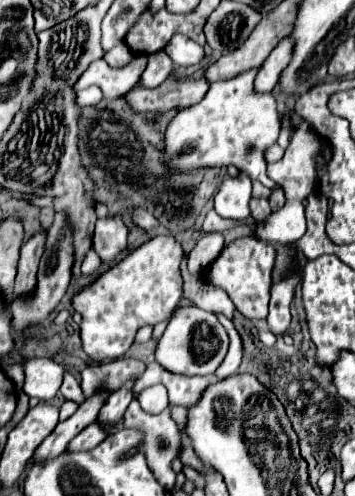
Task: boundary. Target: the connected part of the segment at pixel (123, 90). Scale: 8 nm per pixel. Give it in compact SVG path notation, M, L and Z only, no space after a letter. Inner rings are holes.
M133 56L133 60L123 68L111 68L105 60L95 60L89 70L83 72L83 78L75 84L75 90L83 90L87 86L99 86L103 90L103 98L123 98L129 94L139 82L143 70L147 66L147 56Z

